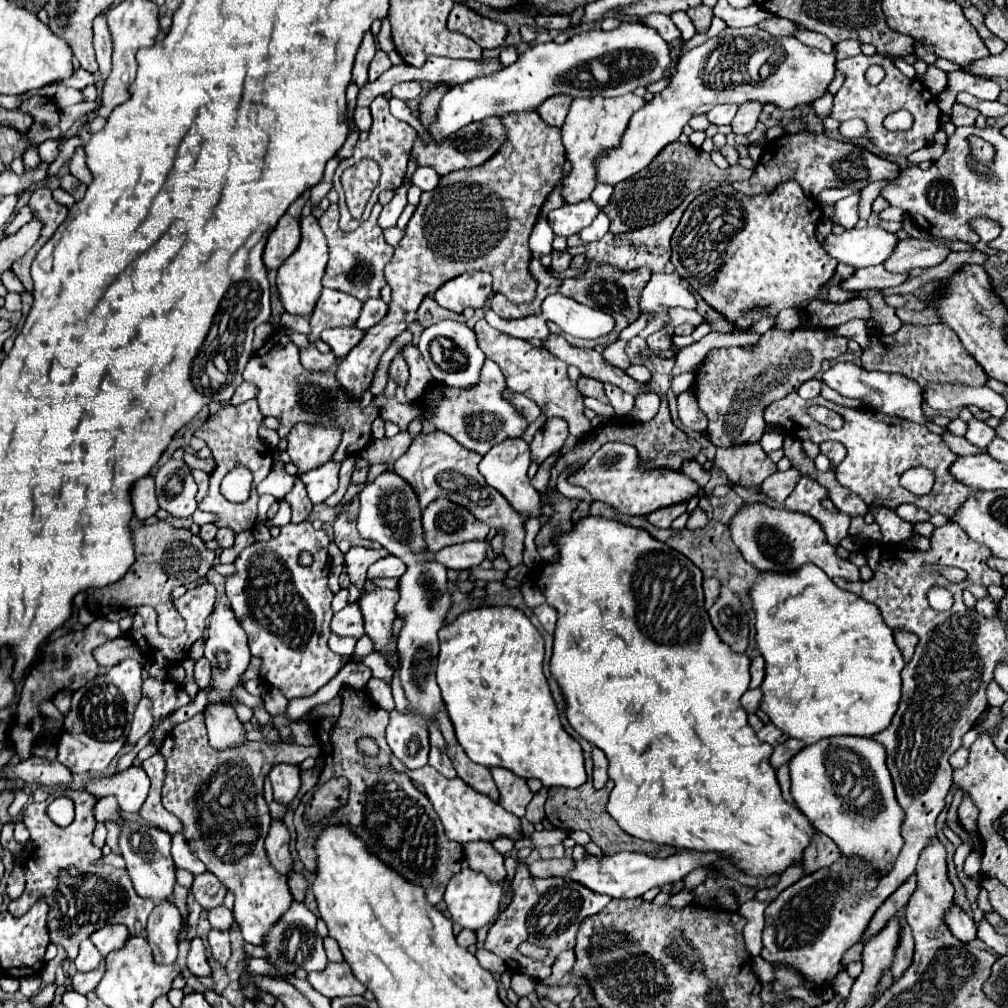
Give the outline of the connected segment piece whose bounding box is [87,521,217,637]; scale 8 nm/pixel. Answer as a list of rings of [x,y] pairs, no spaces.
[[[159,521],[155,525],[145,525],[133,529],[135,541],[135,563],[127,571],[127,575],[113,585],[103,589],[87,591],[87,607],[97,617],[107,617],[113,611],[149,605],[157,611],[158,630],[163,637],[179,637],[185,629],[185,621],[173,605],[171,591],[177,585],[187,585],[207,575],[217,553],[211,551],[199,535],[193,535],[189,529],[179,529],[169,525],[169,521]]]

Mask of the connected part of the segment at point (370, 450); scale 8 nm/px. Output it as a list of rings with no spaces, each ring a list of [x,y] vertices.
[[[407,431],[397,433],[393,439],[373,439],[361,451],[361,457],[369,463],[385,463],[387,465],[385,471],[391,471],[395,459],[407,451],[411,441],[413,441],[413,437]]]

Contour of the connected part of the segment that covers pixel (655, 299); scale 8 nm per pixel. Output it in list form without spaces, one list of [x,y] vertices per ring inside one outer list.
[[[653,273],[653,277],[649,279],[647,287],[641,293],[639,299],[641,311],[655,311],[657,319],[649,321],[649,325],[639,333],[639,337],[647,339],[651,333],[659,331],[667,321],[669,315],[667,311],[671,307],[685,307],[685,309],[695,309],[697,301],[693,297],[693,293],[689,291],[687,283],[677,275],[677,273]]]

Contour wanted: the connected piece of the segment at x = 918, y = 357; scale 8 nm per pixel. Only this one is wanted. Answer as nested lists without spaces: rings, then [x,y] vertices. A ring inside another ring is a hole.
[[[903,323],[901,329],[893,335],[869,333],[869,347],[863,347],[861,367],[865,371],[883,371],[883,373],[899,373],[921,385],[925,391],[931,383],[951,383],[951,385],[967,385],[979,387],[985,385],[987,375],[977,365],[977,361],[965,351],[955,331],[951,331],[943,323],[935,325],[911,325]]]

